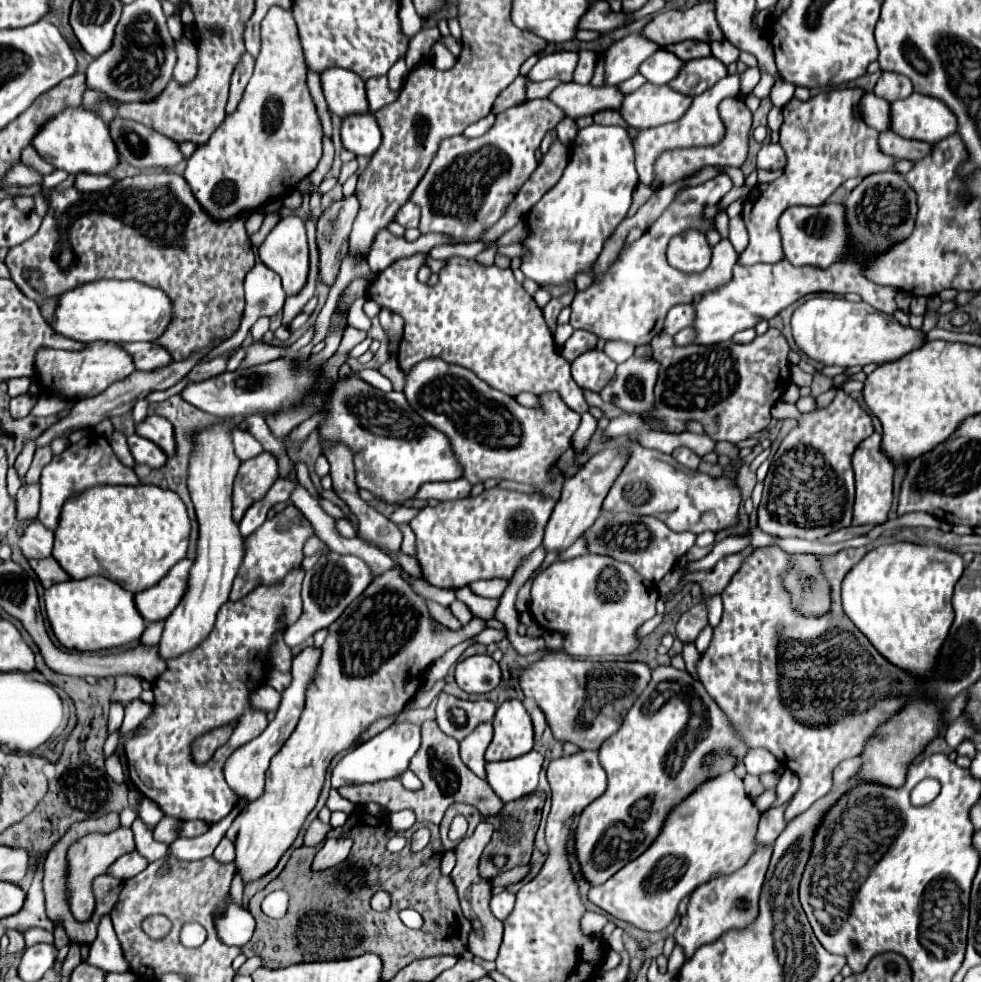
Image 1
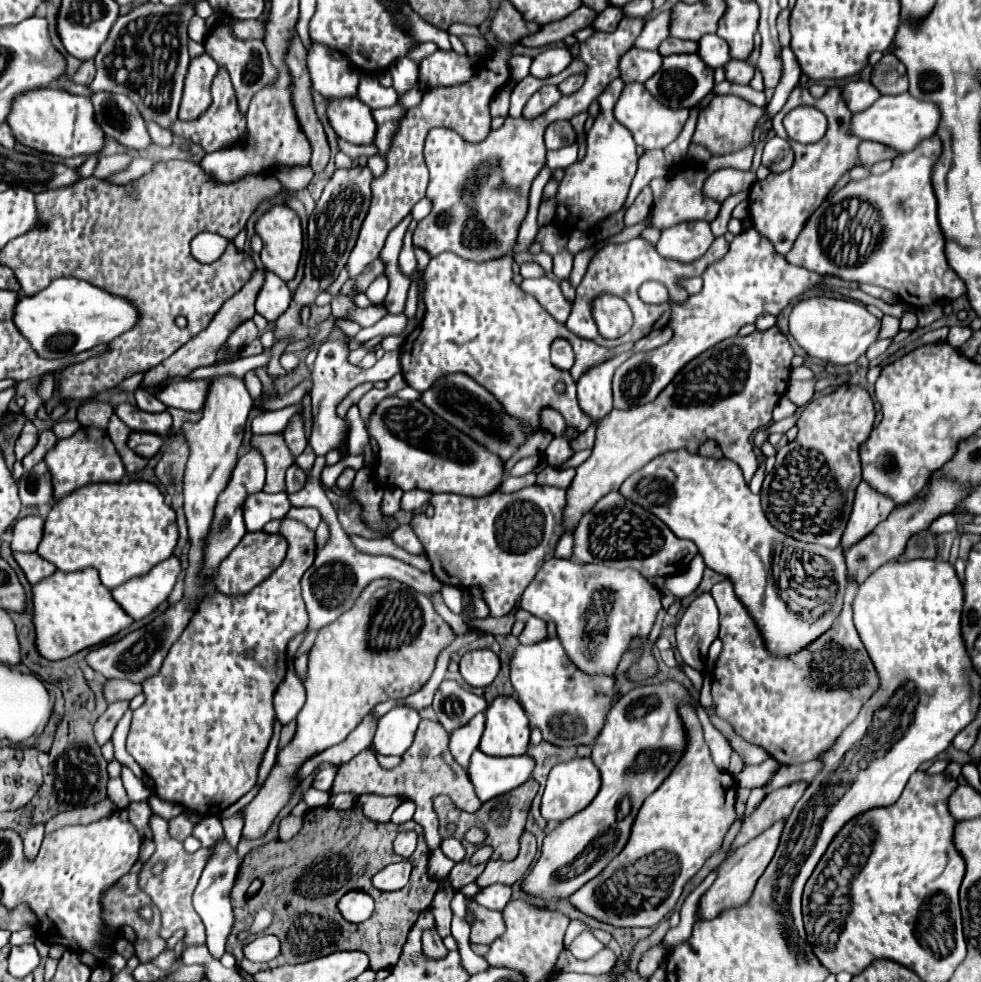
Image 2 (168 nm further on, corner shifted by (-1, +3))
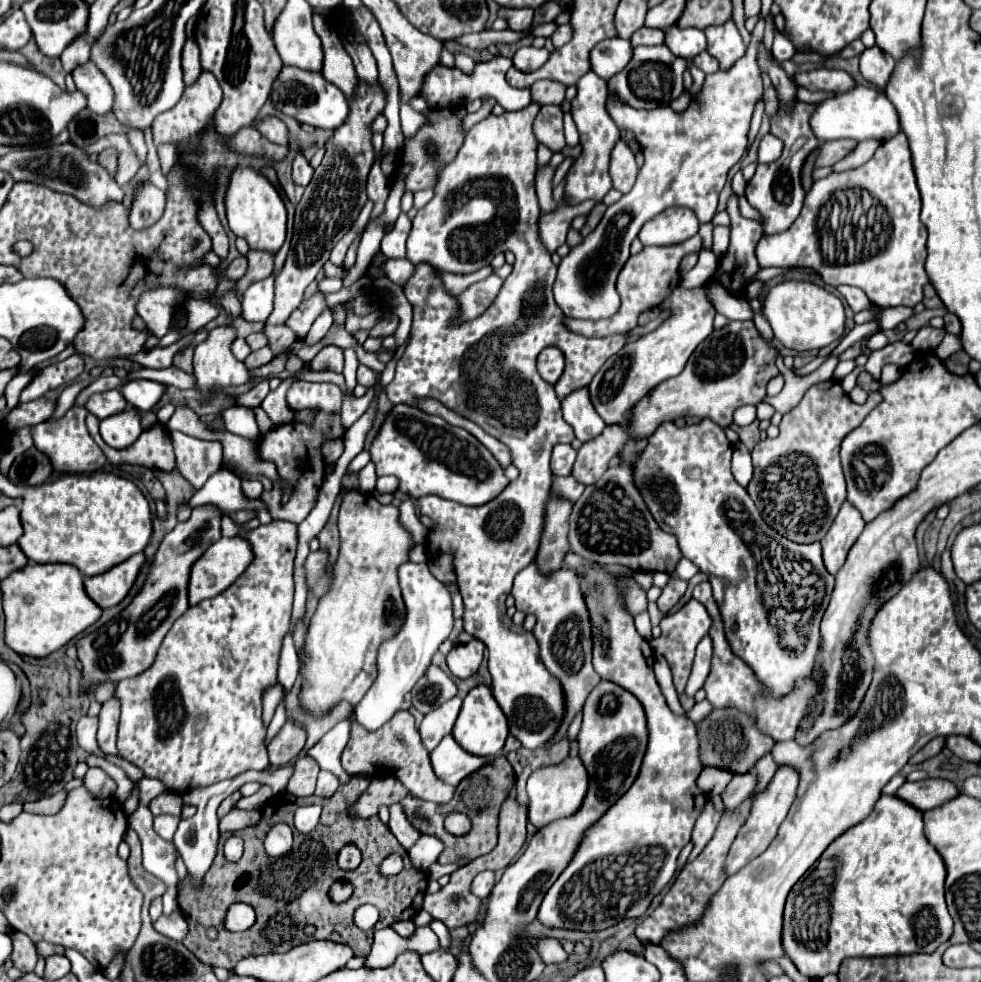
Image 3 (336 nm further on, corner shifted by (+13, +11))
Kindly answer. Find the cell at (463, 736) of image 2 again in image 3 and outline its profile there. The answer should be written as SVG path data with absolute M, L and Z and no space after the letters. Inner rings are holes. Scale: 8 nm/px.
M453 697L449 703L437 707L437 711L425 715L419 731L427 751L433 751L445 735L451 735L459 711L461 711L461 697Z

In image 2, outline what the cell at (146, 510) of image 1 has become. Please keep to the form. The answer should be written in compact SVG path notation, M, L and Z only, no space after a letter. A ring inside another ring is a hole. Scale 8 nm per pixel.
M91 483L53 503L37 553L65 573L93 567L99 571L101 583L115 589L169 559L175 545L175 511L165 505L161 491L153 483Z

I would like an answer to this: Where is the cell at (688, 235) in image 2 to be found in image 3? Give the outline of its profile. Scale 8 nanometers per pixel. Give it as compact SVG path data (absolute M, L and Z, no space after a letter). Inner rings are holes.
M671 207L661 215L647 221L641 231L639 239L643 245L677 245L687 241L689 237L697 235L699 221L687 207Z

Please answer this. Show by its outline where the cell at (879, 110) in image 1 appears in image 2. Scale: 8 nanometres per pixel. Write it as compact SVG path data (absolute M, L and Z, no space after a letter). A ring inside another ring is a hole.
M867 81L845 83L841 87L841 91L843 91L843 99L845 99L845 103L847 103L851 113L867 109L869 105L873 105L881 97L881 93L871 83L867 83Z

